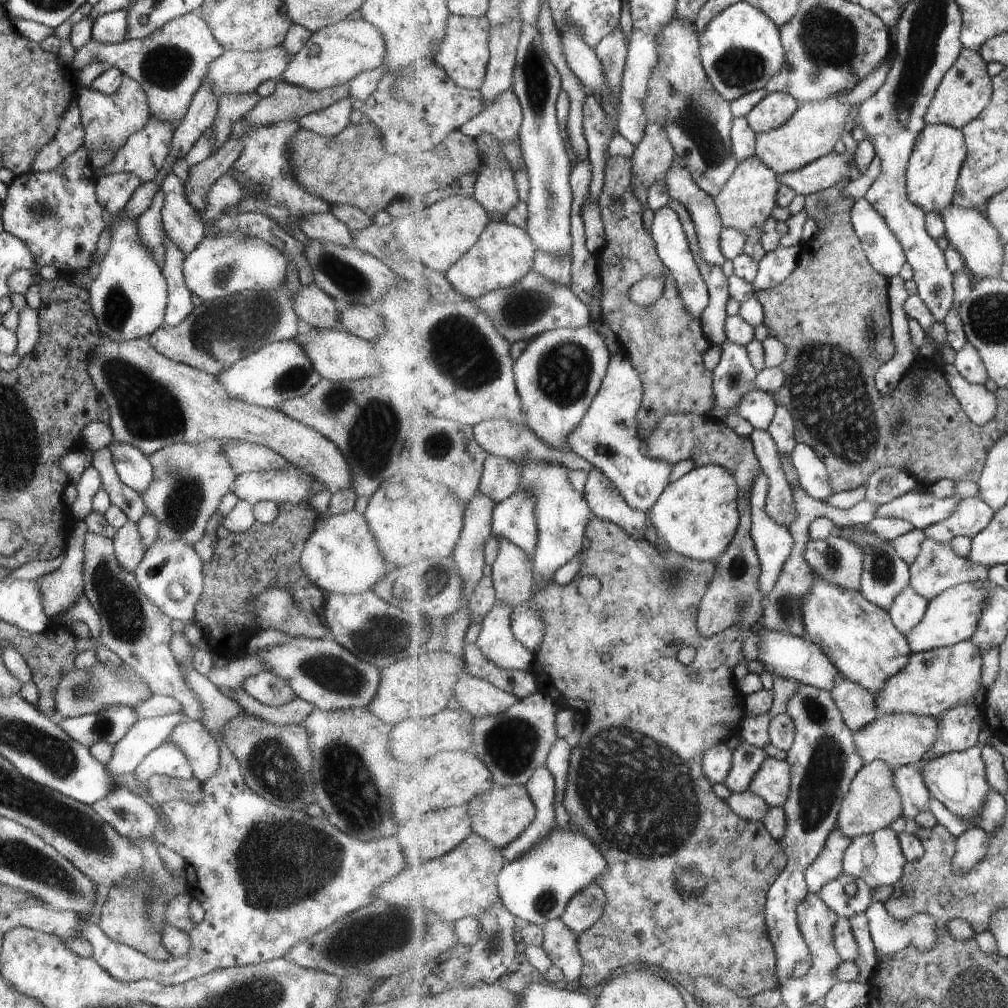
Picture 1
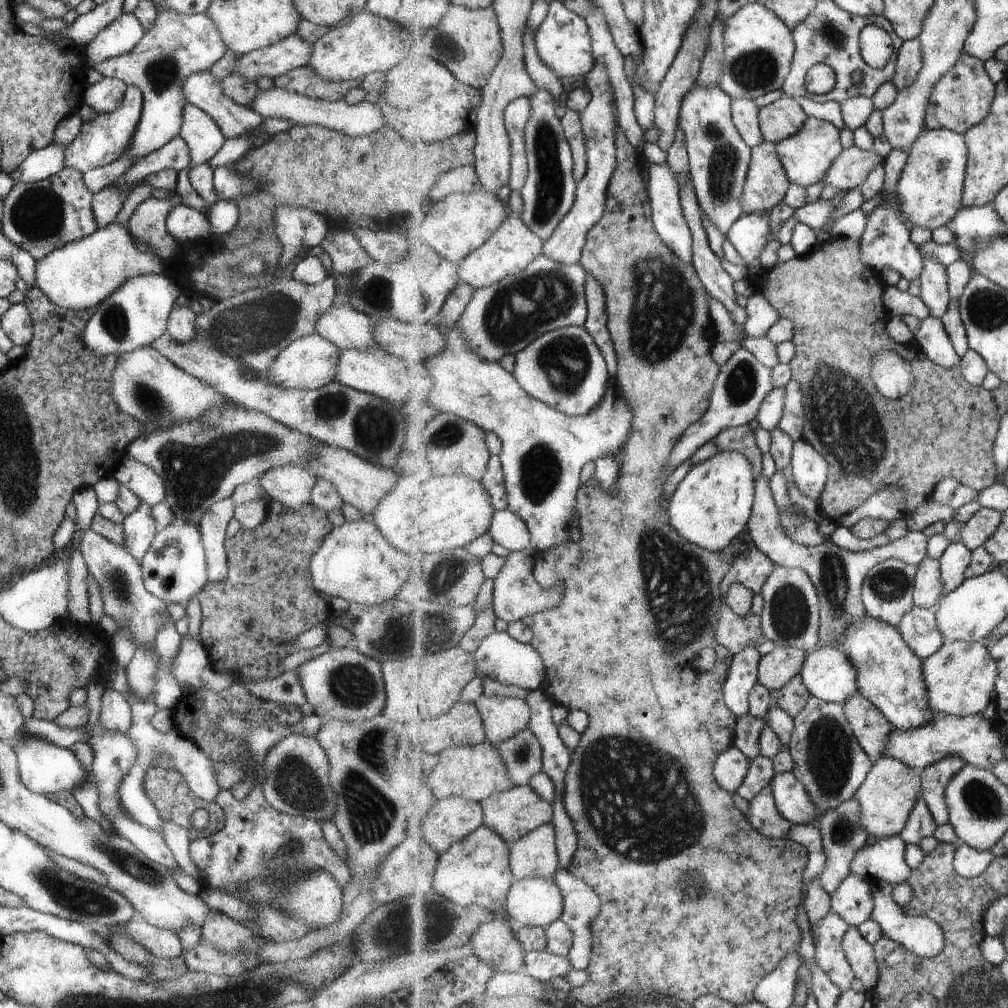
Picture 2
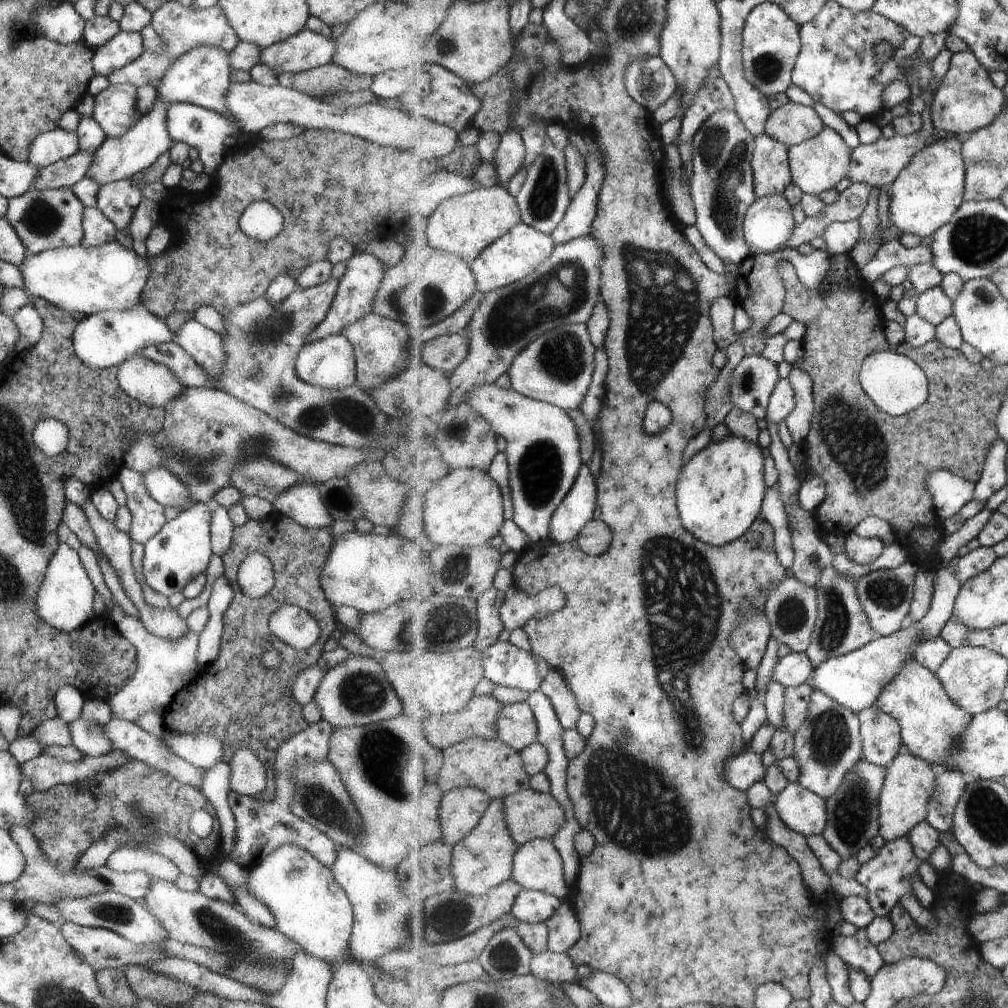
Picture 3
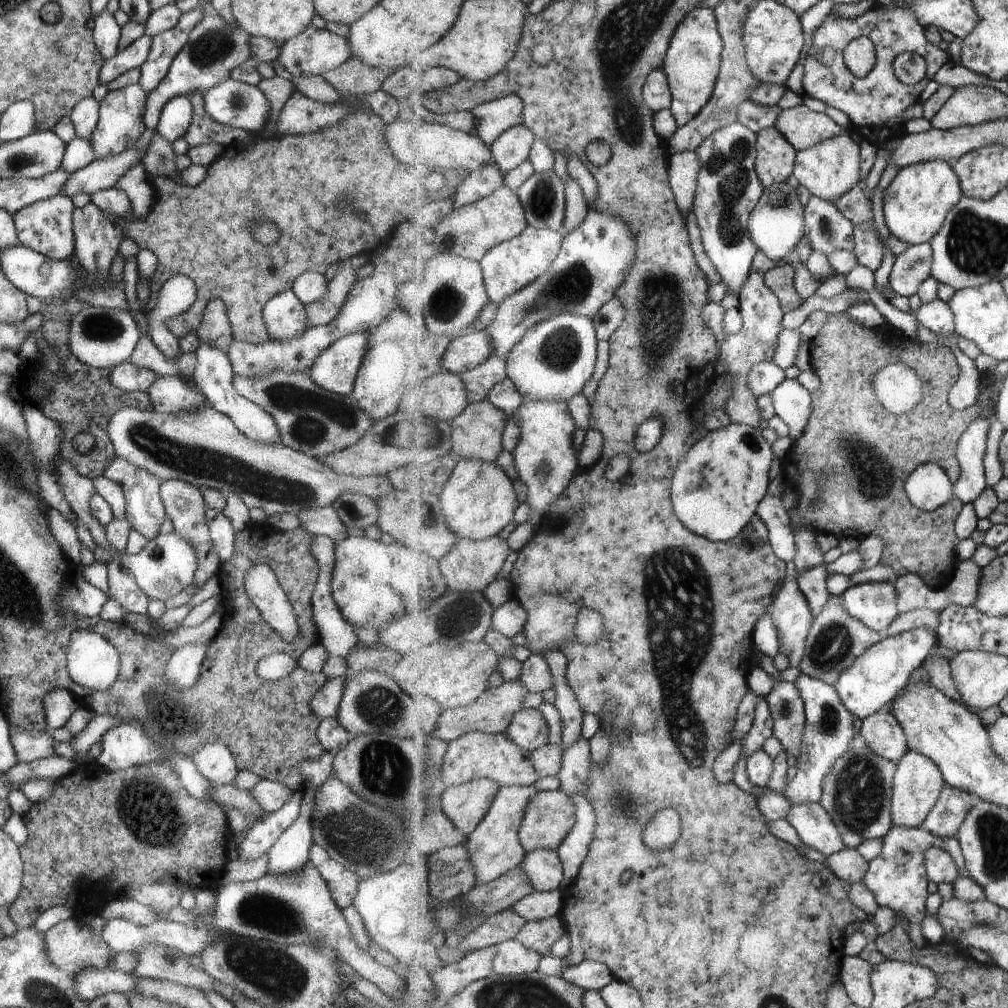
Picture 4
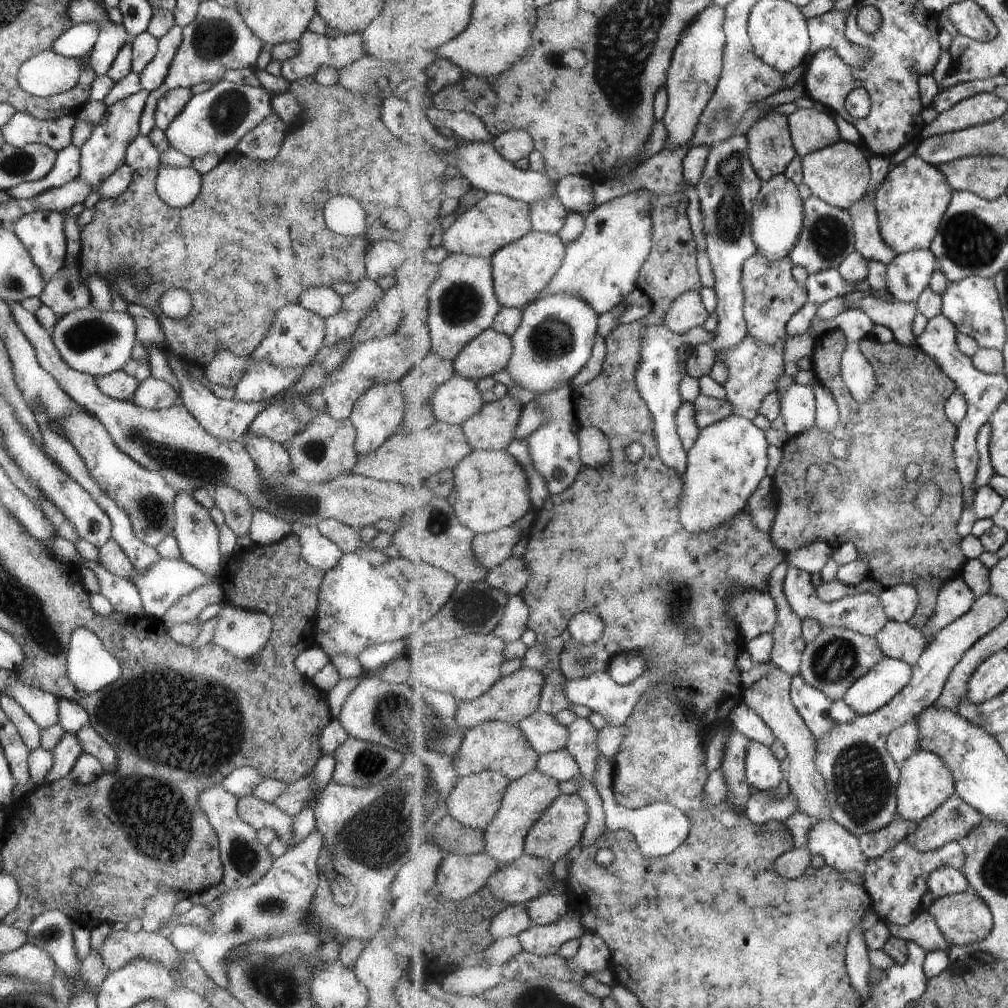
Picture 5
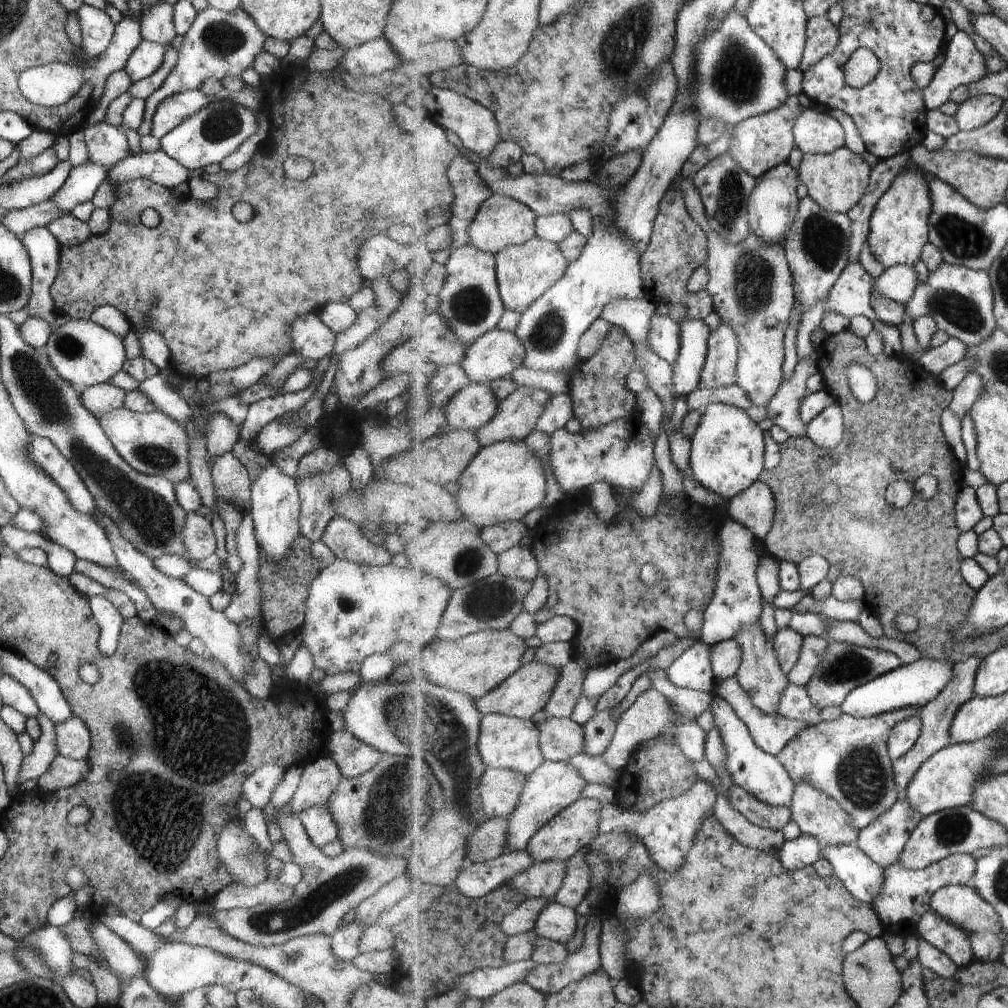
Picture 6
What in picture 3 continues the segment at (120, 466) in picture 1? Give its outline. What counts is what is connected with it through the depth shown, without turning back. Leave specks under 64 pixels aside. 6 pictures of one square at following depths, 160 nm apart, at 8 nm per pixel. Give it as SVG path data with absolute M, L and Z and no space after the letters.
M159 468L141 474L145 488L155 502L180 511L191 506L187 487L170 470Z

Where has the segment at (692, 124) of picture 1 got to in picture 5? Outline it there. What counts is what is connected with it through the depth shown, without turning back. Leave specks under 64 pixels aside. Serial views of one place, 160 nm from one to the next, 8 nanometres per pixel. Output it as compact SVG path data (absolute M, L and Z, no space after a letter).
M745 134L710 147L705 170L697 184L702 202L704 230L707 233L708 253L711 255L711 262L714 262L715 276L718 278L715 287L718 296L716 328L713 331L714 338L709 341L714 350L715 362L709 376L721 385L730 377L730 368L724 353L739 346L748 333L744 317L742 270L745 261L758 253L752 234L752 213L762 189L762 181L750 161Z

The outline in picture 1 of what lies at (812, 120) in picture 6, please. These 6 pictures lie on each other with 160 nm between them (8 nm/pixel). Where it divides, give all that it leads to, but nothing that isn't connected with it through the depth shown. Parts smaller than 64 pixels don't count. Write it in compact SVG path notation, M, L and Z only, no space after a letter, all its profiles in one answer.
M769 93L747 116L756 133L768 133L790 121L801 107L801 102L787 93Z

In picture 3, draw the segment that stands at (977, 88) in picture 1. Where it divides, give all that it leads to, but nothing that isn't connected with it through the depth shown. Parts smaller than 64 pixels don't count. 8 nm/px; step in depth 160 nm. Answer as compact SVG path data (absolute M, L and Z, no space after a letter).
M971 50L952 56L949 72L934 94L931 116L937 131L947 131L959 136L970 136L978 130L991 126L1004 111L1006 96L993 84L989 71Z

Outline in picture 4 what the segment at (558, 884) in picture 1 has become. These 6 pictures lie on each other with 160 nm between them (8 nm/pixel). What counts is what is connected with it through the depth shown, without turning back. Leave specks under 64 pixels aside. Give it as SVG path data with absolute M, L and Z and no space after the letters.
M560 889L549 893L534 891L523 900L519 900L513 906L513 910L526 921L553 919L562 915L564 896Z

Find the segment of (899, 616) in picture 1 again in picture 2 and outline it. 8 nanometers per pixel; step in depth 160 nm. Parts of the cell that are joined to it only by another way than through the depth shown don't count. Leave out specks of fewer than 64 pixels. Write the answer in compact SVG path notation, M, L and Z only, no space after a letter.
M915 606L903 617L897 629L923 661L938 653L947 642L938 627L937 614L932 609Z

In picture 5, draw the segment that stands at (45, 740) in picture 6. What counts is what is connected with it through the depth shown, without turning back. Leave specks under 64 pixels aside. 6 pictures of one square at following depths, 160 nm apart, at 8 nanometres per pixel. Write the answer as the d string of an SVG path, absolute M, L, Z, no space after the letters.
M63 733L50 751L52 763L44 776L49 783L63 778L70 771L71 765L75 764L81 749L74 733Z

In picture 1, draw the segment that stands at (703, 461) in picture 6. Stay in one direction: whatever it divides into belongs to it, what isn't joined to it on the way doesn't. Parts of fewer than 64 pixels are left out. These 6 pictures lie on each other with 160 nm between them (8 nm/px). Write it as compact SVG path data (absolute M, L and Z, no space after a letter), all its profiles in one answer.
M719 465L698 466L677 482L667 485L662 497L652 508L652 523L655 525L656 531L664 538L663 541L669 549L698 561L714 561L722 552L727 550L738 533L738 526L742 521L738 509L739 501L738 480L727 467Z

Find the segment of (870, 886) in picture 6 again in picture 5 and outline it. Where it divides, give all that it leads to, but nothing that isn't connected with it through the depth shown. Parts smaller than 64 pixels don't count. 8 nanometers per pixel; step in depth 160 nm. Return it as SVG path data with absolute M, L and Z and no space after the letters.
M819 819L811 827L808 848L810 852L819 854L825 860L826 864L832 866L835 870L846 875L847 873L855 873L863 877L863 884L866 876L866 868L868 865L867 855L863 852L860 837L851 834L844 826L837 821L831 819Z

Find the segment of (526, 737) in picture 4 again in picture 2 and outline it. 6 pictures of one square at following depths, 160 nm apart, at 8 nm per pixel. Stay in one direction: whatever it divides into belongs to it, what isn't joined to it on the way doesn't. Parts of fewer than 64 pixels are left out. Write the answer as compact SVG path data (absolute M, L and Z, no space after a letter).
M481 696L475 703L486 724L486 735L494 745L516 737L530 724L531 707L517 697Z

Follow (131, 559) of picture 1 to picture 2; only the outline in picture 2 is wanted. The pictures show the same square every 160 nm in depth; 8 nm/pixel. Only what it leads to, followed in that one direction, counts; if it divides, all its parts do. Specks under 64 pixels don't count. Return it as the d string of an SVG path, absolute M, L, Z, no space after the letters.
M139 503L121 522L125 550L137 561L145 554L153 535L157 532L155 521L147 503Z

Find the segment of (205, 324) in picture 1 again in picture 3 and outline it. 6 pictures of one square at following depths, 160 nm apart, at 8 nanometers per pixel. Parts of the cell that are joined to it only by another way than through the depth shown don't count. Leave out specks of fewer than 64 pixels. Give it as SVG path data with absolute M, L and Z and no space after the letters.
M329 277L312 287L300 287L285 300L271 306L264 296L231 309L222 317L226 328L222 338L224 352L220 375L208 375L180 346L169 341L149 343L140 348L139 356L162 364L169 369L183 387L219 389L241 402L264 412L281 426L295 434L344 447L370 447L374 445L389 417L381 412L374 398L357 386L342 389L324 389L296 378L294 362L305 337L325 318L333 300L338 280Z

